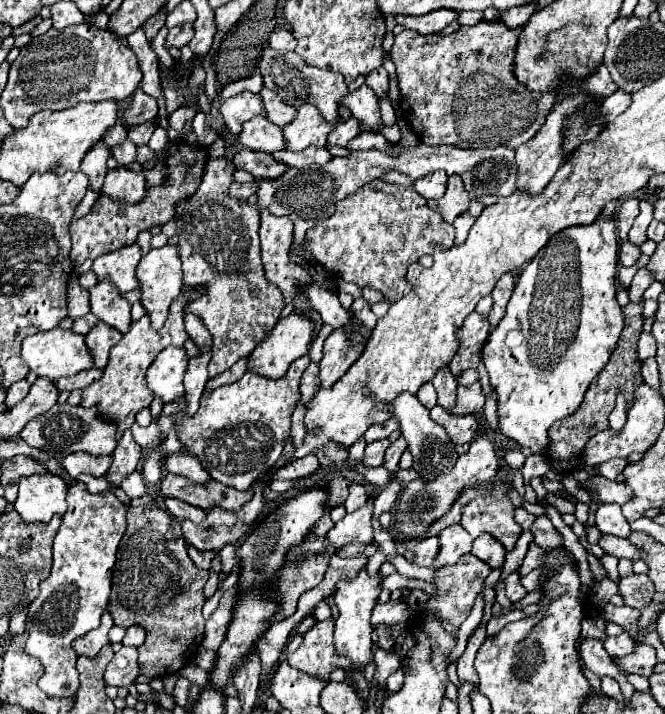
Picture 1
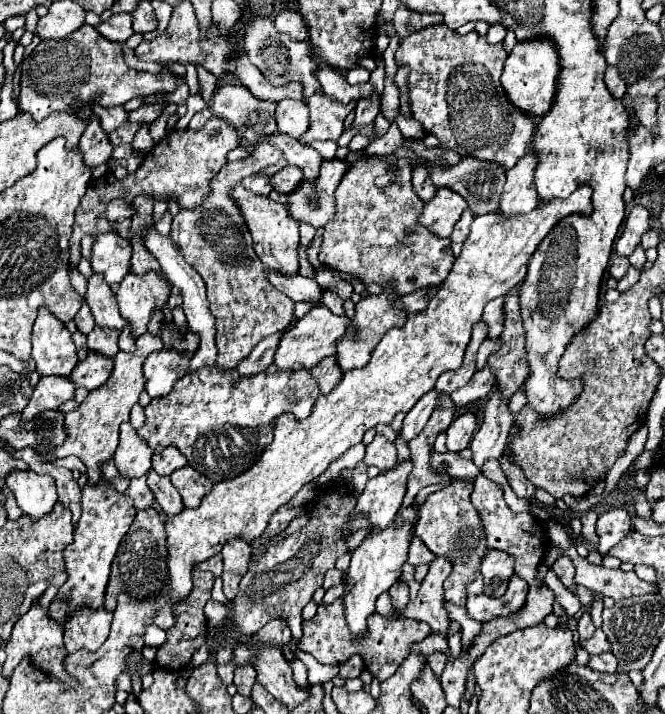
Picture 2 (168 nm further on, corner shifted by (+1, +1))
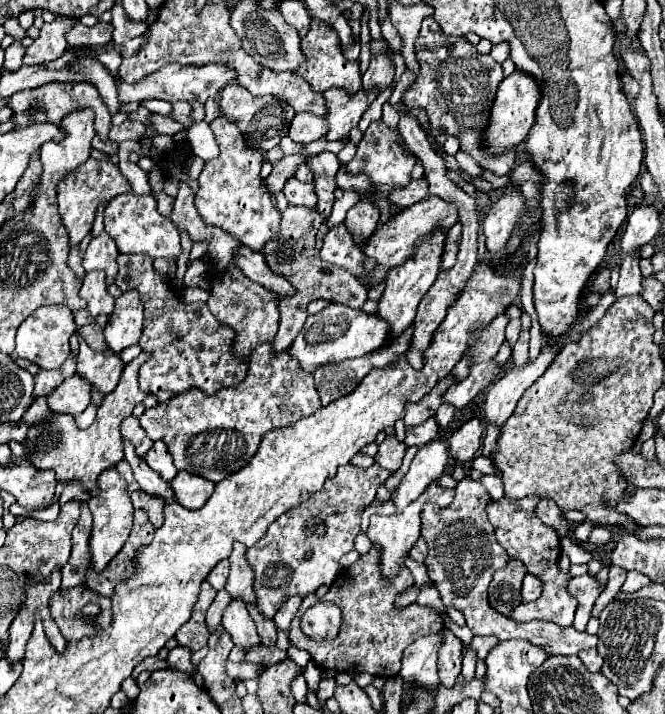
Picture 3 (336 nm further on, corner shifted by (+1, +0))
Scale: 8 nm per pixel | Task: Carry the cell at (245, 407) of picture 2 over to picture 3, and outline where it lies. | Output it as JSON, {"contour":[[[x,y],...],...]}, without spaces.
{"contour":[[[262,343],[254,349],[248,375],[240,385],[226,387],[212,397],[190,389],[168,403],[146,409],[140,425],[150,439],[160,439],[168,445],[178,471],[196,473],[218,483],[252,459],[266,431],[282,429],[302,417],[310,417],[320,407],[310,373],[298,369],[298,363],[287,351],[274,351],[272,343]]]}

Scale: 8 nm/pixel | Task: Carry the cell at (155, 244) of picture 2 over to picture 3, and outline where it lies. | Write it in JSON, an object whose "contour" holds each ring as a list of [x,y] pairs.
{"contour":[[[130,191],[114,197],[104,209],[104,229],[116,241],[120,253],[146,253],[154,259],[178,259],[180,255],[180,231],[174,229],[172,221],[158,213],[152,195],[136,195]]]}

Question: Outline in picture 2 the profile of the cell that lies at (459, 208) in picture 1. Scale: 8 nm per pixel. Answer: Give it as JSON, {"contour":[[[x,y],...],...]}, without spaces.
{"contour":[[[438,188],[436,196],[426,202],[418,222],[430,228],[430,232],[434,232],[436,236],[450,236],[456,220],[462,216],[464,210],[466,200],[462,200],[462,196],[450,192],[450,188]]]}

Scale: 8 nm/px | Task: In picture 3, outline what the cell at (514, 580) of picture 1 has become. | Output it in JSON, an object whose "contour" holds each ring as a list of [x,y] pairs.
{"contour":[[[526,575],[524,577],[524,585],[522,585],[522,601],[534,601],[542,595],[542,581],[534,575]]]}

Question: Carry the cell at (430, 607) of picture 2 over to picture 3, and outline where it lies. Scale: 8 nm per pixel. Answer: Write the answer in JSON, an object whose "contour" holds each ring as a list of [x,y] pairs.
{"contour":[[[444,627],[444,631],[446,639],[438,655],[438,675],[440,675],[440,685],[454,687],[462,671],[462,641],[454,637],[454,633],[448,627]]]}

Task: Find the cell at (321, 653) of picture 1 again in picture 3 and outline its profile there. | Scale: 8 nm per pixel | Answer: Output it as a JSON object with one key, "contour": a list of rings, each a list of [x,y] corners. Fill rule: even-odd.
{"contour":[[[378,545],[362,555],[354,565],[342,571],[358,571],[358,579],[350,575],[338,575],[334,585],[324,597],[310,595],[304,599],[304,605],[298,609],[296,617],[292,619],[290,627],[290,643],[296,649],[304,649],[312,655],[314,663],[326,671],[344,671],[344,673],[370,673],[372,677],[394,677],[400,673],[400,659],[404,649],[414,643],[418,637],[436,635],[442,631],[444,623],[442,617],[432,607],[422,607],[418,603],[398,609],[394,605],[396,595],[414,585],[414,577],[410,575],[408,567],[402,565],[402,573],[394,581],[382,581],[382,573],[378,573]],[[318,601],[334,601],[340,605],[344,613],[342,629],[338,639],[334,641],[312,641],[300,631],[300,622],[304,611]]]}

